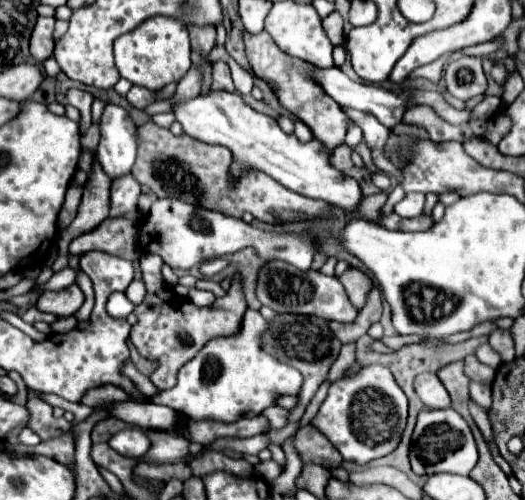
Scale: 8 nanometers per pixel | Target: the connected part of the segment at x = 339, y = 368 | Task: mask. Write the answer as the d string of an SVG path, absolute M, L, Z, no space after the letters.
M352 341L352 343L346 343L342 349L340 349L340 355L338 355L338 359L334 361L334 365L330 367L330 373L328 373L328 381L332 383L332 381L336 381L336 379L340 379L352 365L354 365L354 361L356 361L356 343Z

